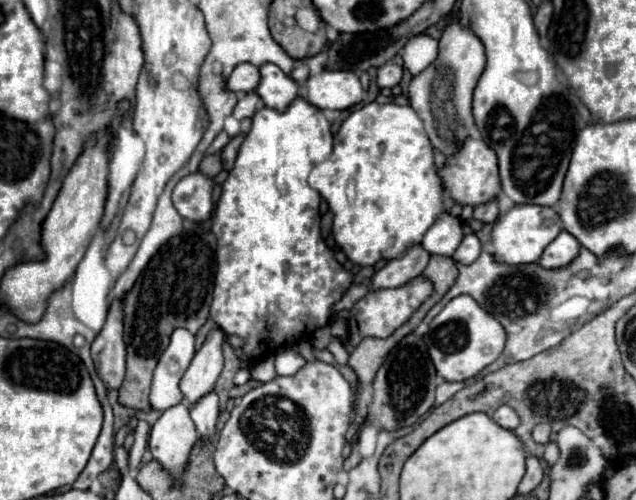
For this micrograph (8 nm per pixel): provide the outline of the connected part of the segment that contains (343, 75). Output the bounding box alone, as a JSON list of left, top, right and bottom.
[307,71,363,111]

